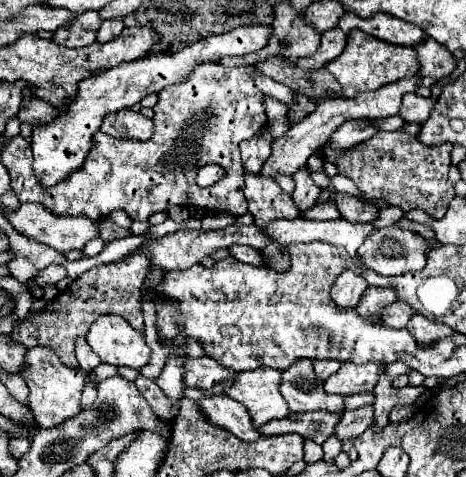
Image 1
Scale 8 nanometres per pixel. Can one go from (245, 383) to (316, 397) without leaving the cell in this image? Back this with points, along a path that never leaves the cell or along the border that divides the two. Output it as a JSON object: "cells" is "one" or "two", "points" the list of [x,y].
{"cells":"two","points":[[282,372],[280,392],[281,395],[285,397],[286,402],[289,404],[290,412]]}

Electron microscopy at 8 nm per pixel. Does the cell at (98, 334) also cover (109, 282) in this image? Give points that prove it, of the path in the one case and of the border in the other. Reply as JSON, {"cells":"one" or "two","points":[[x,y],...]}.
{"cells":"two","points":[[86,336],[89,334],[91,325],[101,315],[106,314],[121,315],[135,329],[143,332]]}

